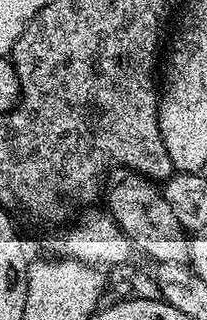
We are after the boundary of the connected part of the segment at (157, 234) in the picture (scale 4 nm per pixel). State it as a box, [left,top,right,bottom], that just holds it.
[107,172,189,264]

